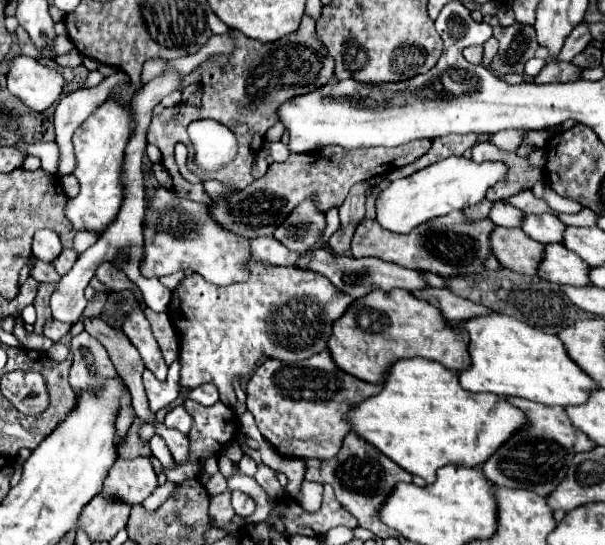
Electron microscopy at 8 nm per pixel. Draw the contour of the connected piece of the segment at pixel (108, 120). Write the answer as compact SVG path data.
M105 101L91 117L87 117L73 135L75 155L77 155L77 169L75 177L79 179L81 191L75 199L69 199L65 207L65 215L69 217L73 229L77 231L95 231L101 233L113 215L117 213L123 197L121 185L121 163L123 163L123 149L133 129L133 119L127 109L123 109L115 101Z

